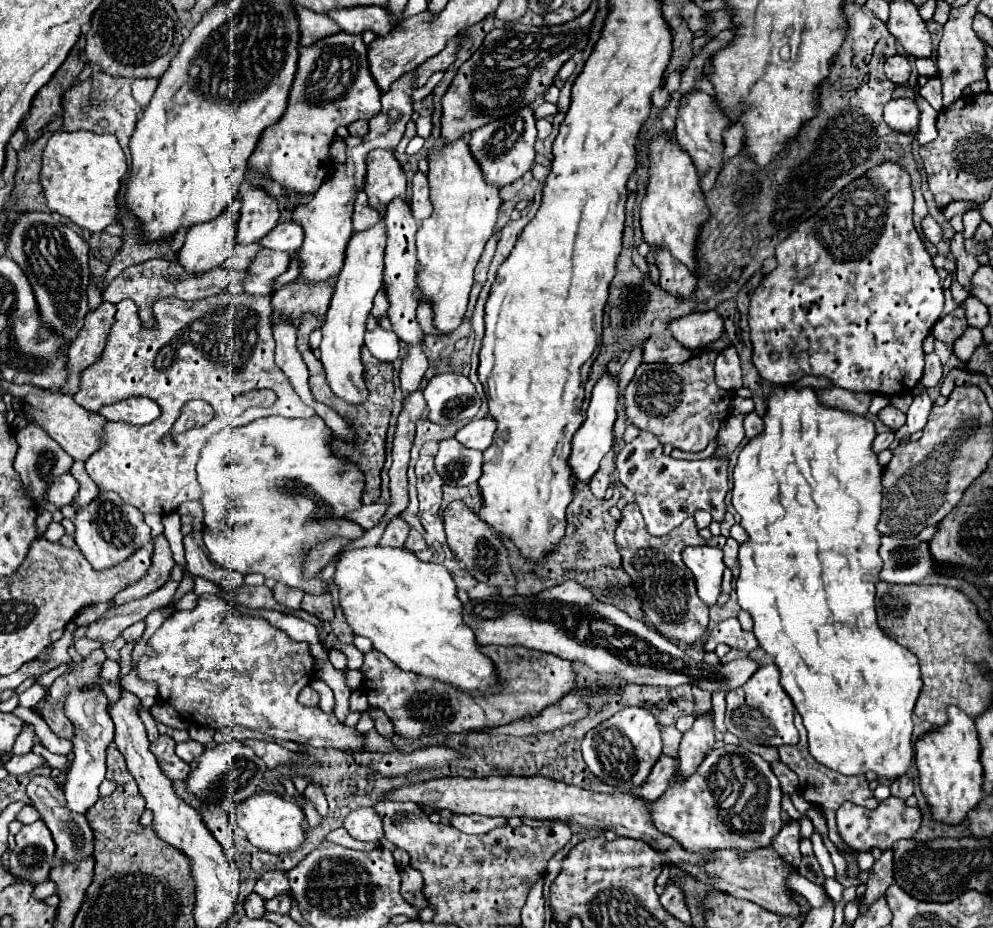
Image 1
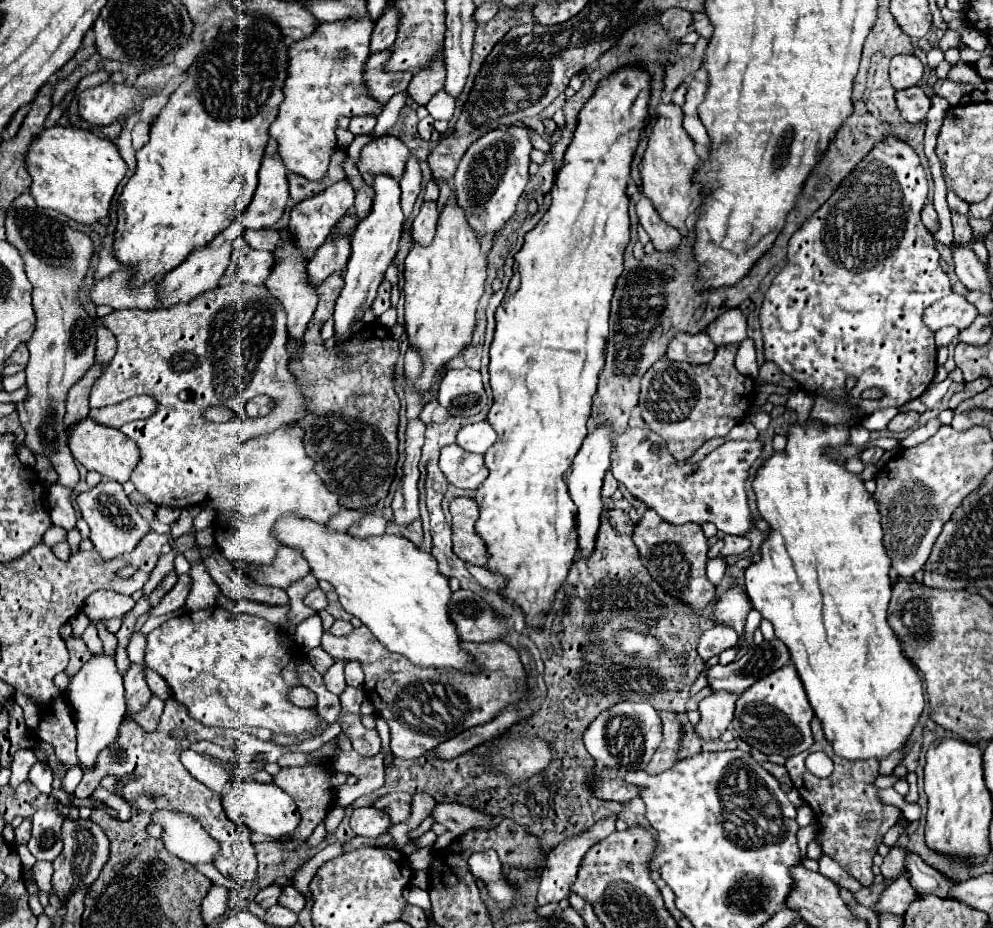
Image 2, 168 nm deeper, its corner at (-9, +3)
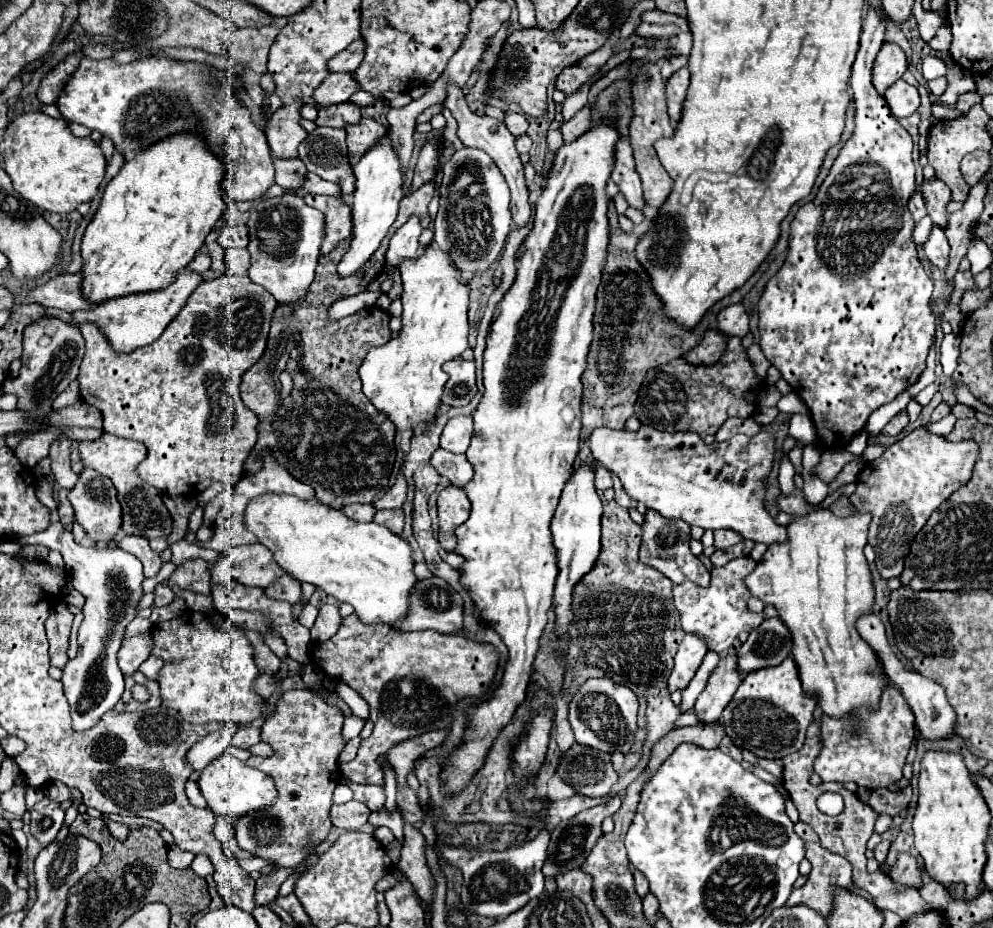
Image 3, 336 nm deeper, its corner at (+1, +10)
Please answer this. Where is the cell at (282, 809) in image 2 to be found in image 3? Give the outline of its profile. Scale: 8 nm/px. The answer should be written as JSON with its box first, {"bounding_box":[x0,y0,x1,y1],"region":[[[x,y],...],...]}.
{"bounding_box":[198,753,278,817],"region":[[[224,753],[218,759],[214,759],[198,777],[198,787],[208,803],[208,807],[222,817],[242,817],[254,811],[260,811],[264,807],[270,807],[278,799],[278,791],[274,787],[274,781],[270,775],[252,769],[248,765],[242,765],[234,755]]]}

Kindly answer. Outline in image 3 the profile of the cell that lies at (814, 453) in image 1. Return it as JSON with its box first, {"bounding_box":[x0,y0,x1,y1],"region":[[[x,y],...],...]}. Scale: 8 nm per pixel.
{"bounding_box":[744,489,888,719],"region":[[[794,489],[790,495],[780,493],[776,505],[780,511],[792,517],[792,521],[786,525],[788,539],[784,543],[768,545],[768,551],[758,561],[756,569],[744,579],[744,585],[752,597],[758,597],[764,605],[772,605],[778,611],[778,619],[788,627],[792,635],[792,657],[796,661],[802,687],[818,701],[824,715],[842,719],[860,707],[876,711],[884,687],[888,685],[888,677],[878,655],[856,629],[858,619],[872,613],[874,605],[874,581],[864,557],[870,513],[860,513],[856,509],[850,517],[838,517],[830,507],[808,503],[802,489]]]}

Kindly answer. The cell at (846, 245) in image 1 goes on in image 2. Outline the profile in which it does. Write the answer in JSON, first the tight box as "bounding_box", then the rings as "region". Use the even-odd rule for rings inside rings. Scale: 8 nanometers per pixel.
{"bounding_box":[760,136,952,422],"region":[[[884,136],[884,140],[876,142],[872,152],[868,152],[868,156],[864,156],[864,160],[848,174],[848,178],[844,178],[844,182],[840,182],[840,188],[836,188],[836,192],[822,204],[822,208],[816,210],[802,224],[802,228],[798,228],[794,232],[794,236],[790,238],[790,244],[788,244],[788,264],[774,278],[772,286],[768,288],[768,292],[764,296],[764,304],[760,308],[760,324],[762,324],[766,360],[774,362],[784,374],[792,376],[802,386],[802,390],[812,394],[812,396],[824,396],[828,400],[848,400],[852,406],[858,408],[854,412],[854,418],[858,418],[858,422],[864,420],[866,416],[870,416],[872,412],[880,410],[880,408],[888,408],[888,406],[900,408],[902,404],[922,396],[924,390],[930,386],[934,374],[936,374],[934,332],[924,326],[922,314],[934,300],[948,296],[952,292],[952,288],[950,288],[948,276],[940,268],[940,254],[936,250],[936,242],[934,242],[932,234],[928,232],[928,228],[924,228],[924,224],[920,220],[920,210],[926,204],[926,196],[928,196],[928,180],[926,180],[924,168],[920,166],[918,154],[912,150],[910,144],[902,142],[900,138]],[[900,220],[906,220],[904,230],[902,230],[902,238],[900,238]],[[850,374],[854,374],[858,378],[858,384],[848,392],[844,382]],[[866,388],[880,388],[880,390],[886,392],[886,396],[882,400],[862,400],[860,394]]]}

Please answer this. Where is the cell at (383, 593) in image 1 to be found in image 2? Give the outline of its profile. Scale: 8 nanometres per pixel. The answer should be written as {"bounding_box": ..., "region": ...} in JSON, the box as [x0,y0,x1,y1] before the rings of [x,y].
{"bounding_box":[274,514,476,672],"region":[[[296,514],[282,516],[280,522],[276,522],[274,526],[274,534],[282,546],[296,548],[308,560],[310,572],[316,576],[316,580],[326,580],[334,586],[342,608],[348,614],[356,616],[364,626],[368,626],[372,634],[390,652],[402,654],[412,664],[418,664],[418,666],[436,666],[436,668],[450,666],[464,672],[472,672],[472,668],[476,668],[472,656],[460,648],[456,626],[448,618],[446,606],[452,594],[448,588],[448,578],[438,572],[436,560],[428,552],[414,546],[410,540],[404,540],[392,534],[356,538],[356,536],[348,536],[346,532],[332,532],[324,524],[304,520],[302,516],[296,516]]]}

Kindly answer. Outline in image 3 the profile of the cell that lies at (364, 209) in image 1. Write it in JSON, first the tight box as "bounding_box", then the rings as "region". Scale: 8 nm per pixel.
{"bounding_box":[300,127,356,197],"region":[[[316,127],[306,141],[302,141],[300,159],[308,171],[332,181],[340,187],[342,197],[348,197],[356,189],[354,173],[346,155],[346,131],[334,127]]]}

